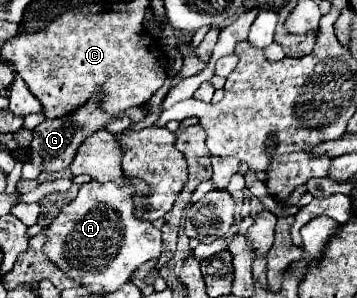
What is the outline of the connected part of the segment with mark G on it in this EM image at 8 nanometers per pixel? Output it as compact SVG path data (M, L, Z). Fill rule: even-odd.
M95 96L93 100L89 100L85 106L81 106L79 110L75 110L71 116L65 118L57 118L57 120L43 120L35 130L33 130L33 140L31 140L31 164L37 166L41 172L59 172L63 168L67 168L79 148L79 144L93 132L101 130L103 124L111 118L109 114L101 112L97 108L97 102L101 100L101 96Z

